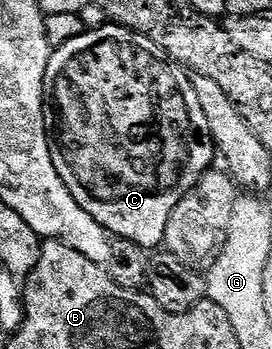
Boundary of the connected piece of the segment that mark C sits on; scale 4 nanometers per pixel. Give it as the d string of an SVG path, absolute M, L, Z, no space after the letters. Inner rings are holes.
M109 23L101 25L98 29L85 28L84 33L70 39L70 43L57 45L53 48L52 57L48 60L46 67L44 96L50 99L51 112L52 109L56 112L56 121L54 117L54 148L52 150L54 167L66 183L70 195L74 195L77 203L103 229L107 229L113 238L133 241L149 251L163 246L166 223L170 223L170 215L174 211L174 207L178 207L178 203L182 203L184 196L200 182L202 175L213 168L215 161L212 160L217 160L218 157L218 150L210 131L210 123L206 123L202 103L198 103L198 91L194 91L189 70L174 60L165 49L158 47L158 43L154 43L154 39L136 33L132 29L127 29L119 23Z

